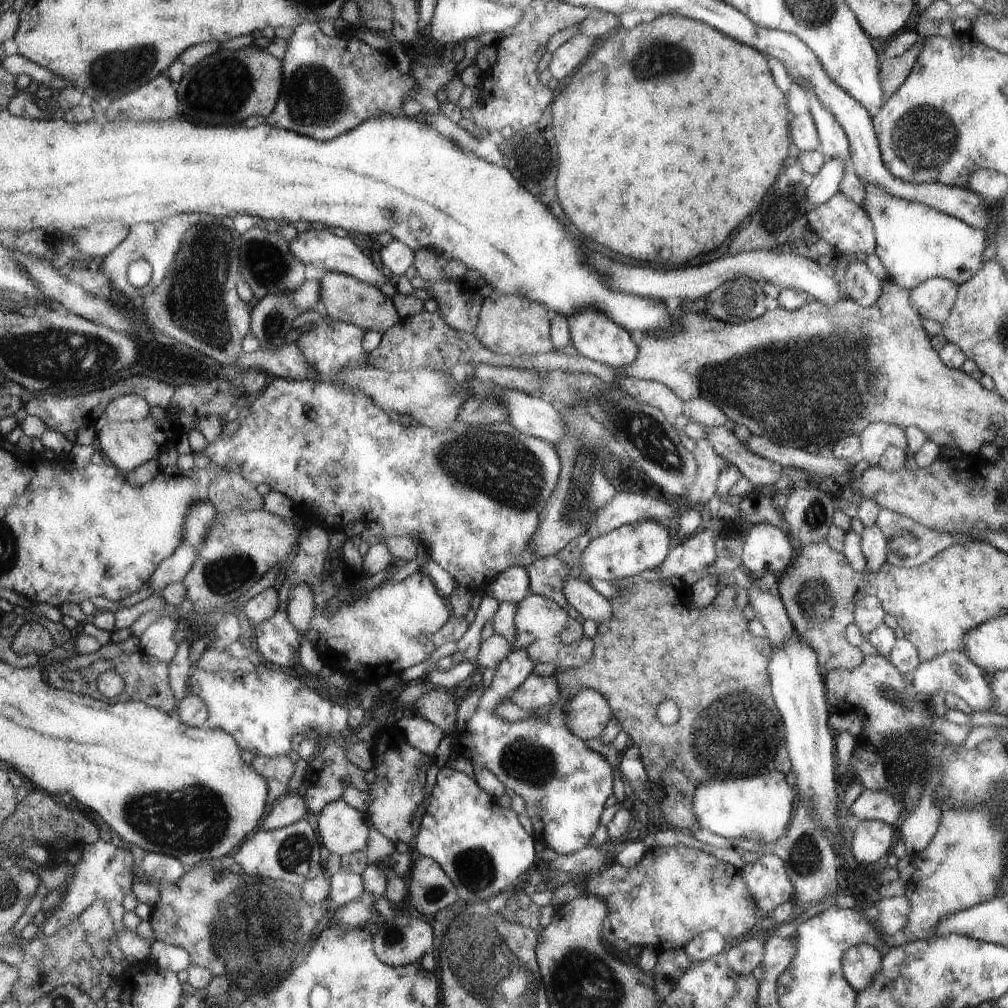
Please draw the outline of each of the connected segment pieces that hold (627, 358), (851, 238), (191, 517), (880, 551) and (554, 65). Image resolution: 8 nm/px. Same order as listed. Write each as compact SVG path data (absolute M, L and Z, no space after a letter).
M579 309L566 319L569 329L569 344L573 345L577 354L619 370L635 358L637 352L636 336L607 318L601 311Z
M837 191L827 202L811 207L804 214L809 228L817 234L817 238L828 242L835 254L853 252L863 258L874 254L874 234L867 213L856 202L851 202L844 194Z
M207 499L190 506L183 525L183 542L189 548L197 549L205 540L208 528L219 514L215 505Z
M875 523L860 532L860 551L865 558L864 569L868 573L877 572L886 563L887 551L890 548L890 540L883 537Z
M577 33L561 44L551 53L546 67L551 77L561 80L570 76L597 42L598 40L593 37Z

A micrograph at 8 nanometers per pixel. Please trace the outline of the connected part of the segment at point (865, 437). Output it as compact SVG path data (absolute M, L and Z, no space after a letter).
M884 422L868 424L858 434L859 448L854 459L857 459L861 466L875 466L877 464L878 458L881 456L881 454L883 454L883 451L887 447L894 446L899 448L905 448L906 436L903 430L904 429L900 426Z

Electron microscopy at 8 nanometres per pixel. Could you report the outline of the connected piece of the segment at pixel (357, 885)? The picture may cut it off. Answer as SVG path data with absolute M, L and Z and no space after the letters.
M341 869L337 874L332 875L329 900L333 902L335 911L345 906L352 900L361 898L365 890L365 877L362 874L349 872Z

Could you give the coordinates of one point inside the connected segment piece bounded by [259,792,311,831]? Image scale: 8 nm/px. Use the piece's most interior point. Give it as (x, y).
(291, 808)

